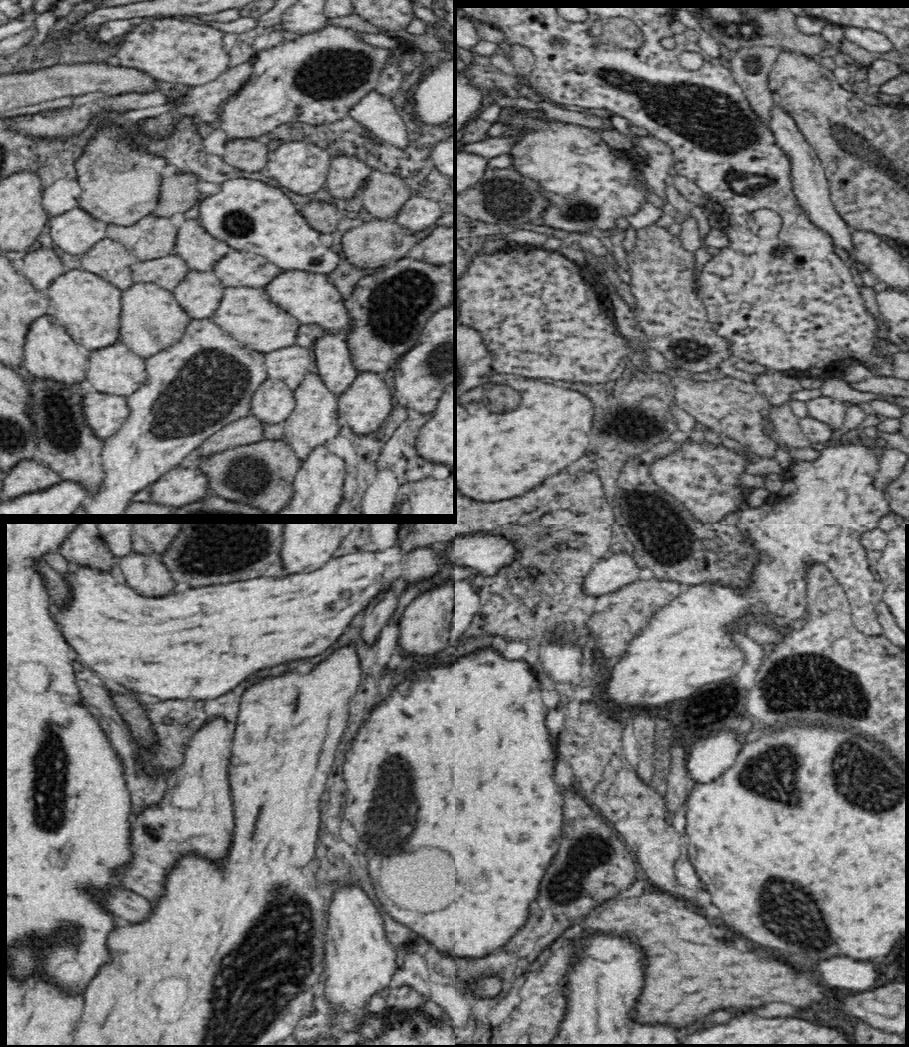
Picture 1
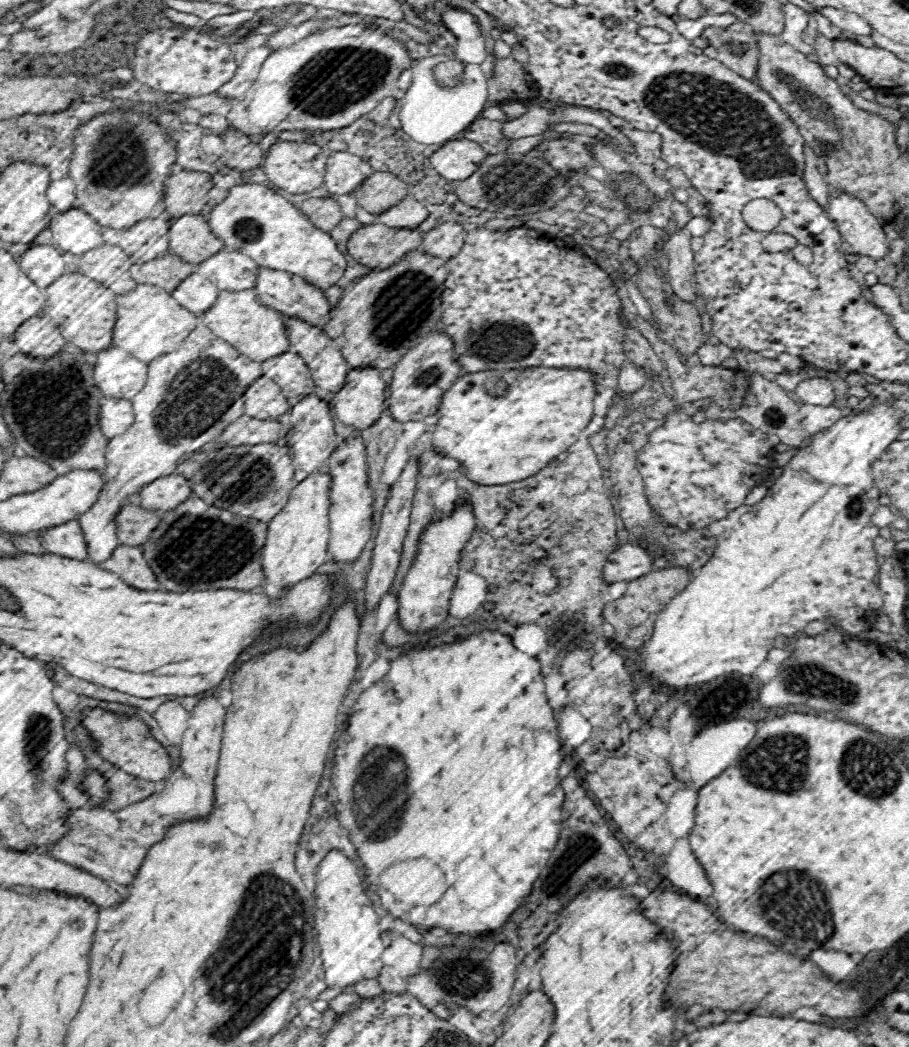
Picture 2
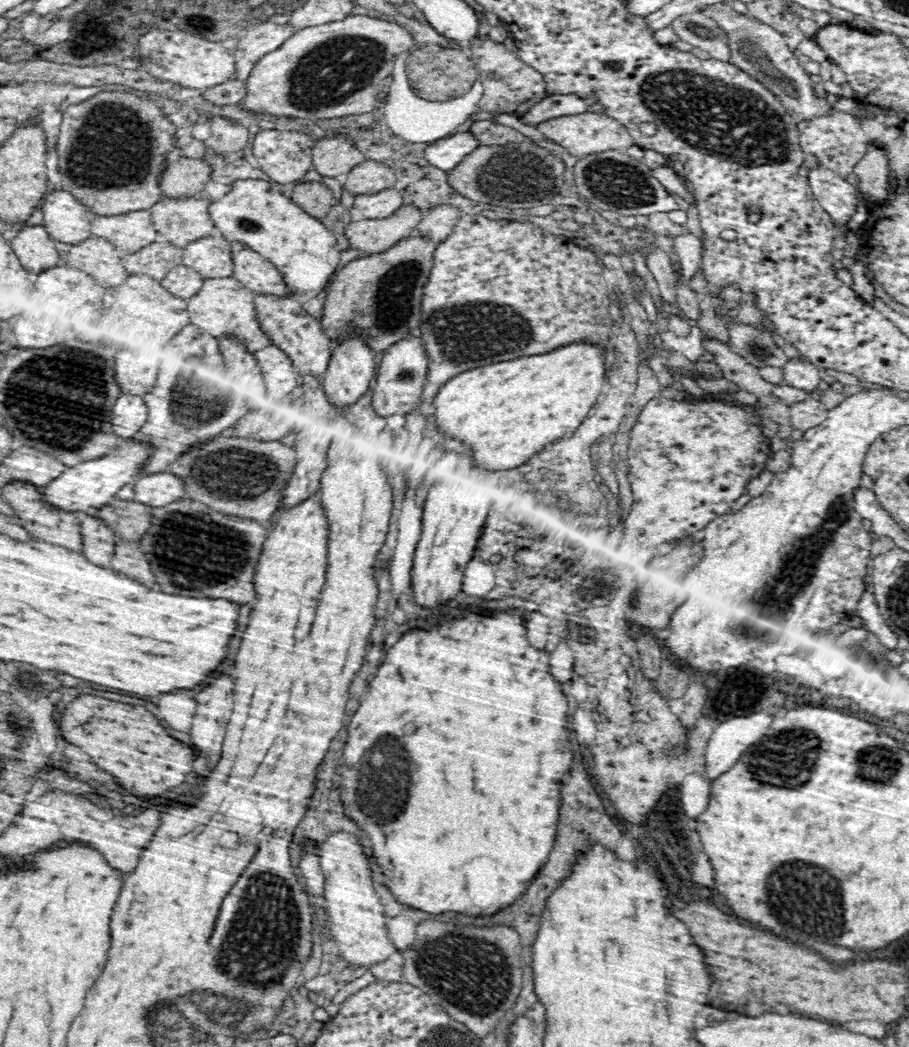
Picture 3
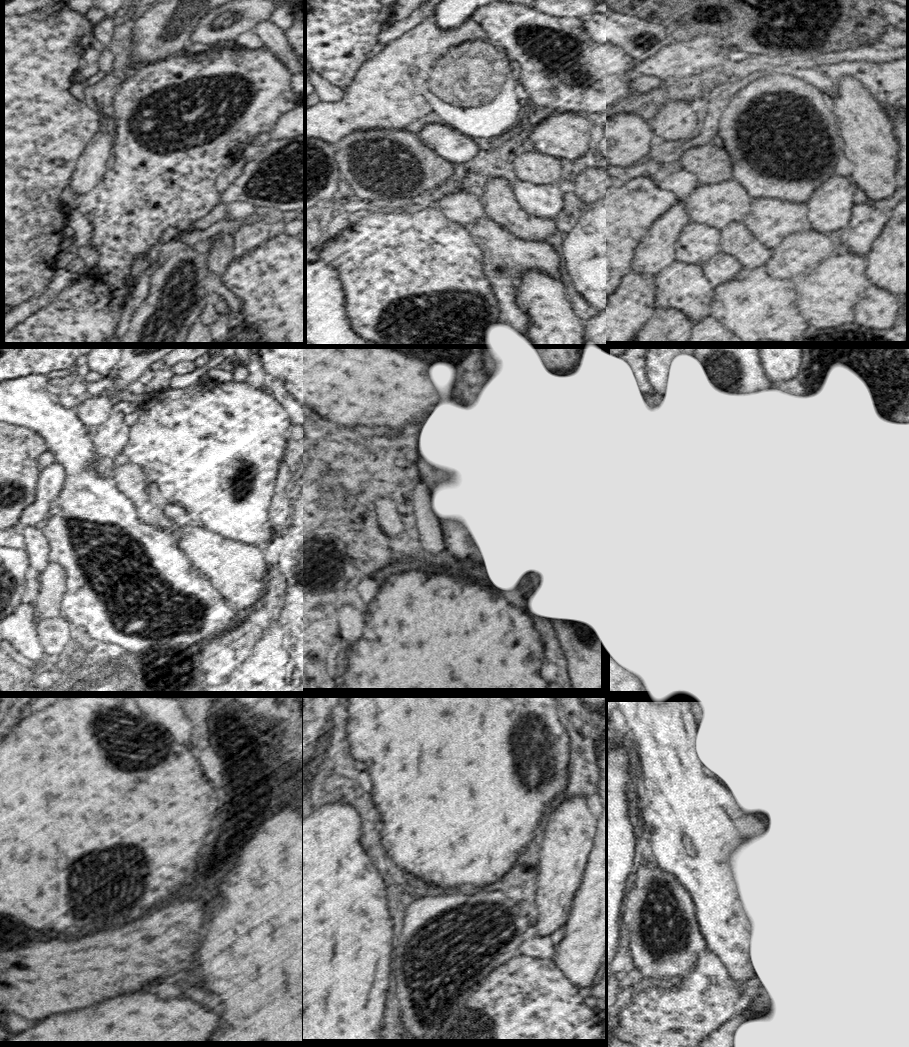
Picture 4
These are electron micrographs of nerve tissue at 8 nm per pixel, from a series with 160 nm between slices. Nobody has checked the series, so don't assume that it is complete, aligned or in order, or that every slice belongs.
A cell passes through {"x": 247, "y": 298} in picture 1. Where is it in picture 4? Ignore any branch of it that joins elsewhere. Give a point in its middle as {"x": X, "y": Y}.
{"x": 681, "y": 286}

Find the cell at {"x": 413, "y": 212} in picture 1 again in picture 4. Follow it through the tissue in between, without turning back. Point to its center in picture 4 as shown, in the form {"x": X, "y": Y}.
{"x": 546, "y": 200}

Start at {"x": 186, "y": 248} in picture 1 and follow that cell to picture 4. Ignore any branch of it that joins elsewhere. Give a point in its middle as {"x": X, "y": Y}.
{"x": 715, "y": 206}

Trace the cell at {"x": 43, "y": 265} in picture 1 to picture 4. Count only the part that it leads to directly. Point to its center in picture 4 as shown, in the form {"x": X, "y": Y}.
{"x": 866, "y": 220}

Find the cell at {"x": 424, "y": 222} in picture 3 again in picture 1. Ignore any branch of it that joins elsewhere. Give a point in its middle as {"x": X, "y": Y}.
{"x": 445, "y": 243}

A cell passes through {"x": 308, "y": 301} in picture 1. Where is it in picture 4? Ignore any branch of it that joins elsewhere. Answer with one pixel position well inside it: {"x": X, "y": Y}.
{"x": 655, "y": 251}

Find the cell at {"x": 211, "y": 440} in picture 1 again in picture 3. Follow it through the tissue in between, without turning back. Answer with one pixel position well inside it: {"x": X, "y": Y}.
{"x": 270, "y": 425}

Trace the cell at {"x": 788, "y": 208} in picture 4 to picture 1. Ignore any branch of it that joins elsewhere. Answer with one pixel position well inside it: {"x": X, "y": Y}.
{"x": 152, "y": 237}

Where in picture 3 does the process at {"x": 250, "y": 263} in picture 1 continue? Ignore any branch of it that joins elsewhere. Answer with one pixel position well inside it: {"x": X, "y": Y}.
{"x": 211, "y": 256}

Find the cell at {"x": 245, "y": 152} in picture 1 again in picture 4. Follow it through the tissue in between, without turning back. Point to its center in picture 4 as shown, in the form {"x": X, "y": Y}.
{"x": 676, "y": 120}

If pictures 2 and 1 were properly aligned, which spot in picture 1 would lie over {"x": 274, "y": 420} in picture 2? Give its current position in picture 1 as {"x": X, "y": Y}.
{"x": 272, "y": 410}

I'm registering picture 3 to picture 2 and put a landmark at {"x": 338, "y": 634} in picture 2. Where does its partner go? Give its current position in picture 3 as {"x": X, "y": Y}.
{"x": 346, "y": 638}

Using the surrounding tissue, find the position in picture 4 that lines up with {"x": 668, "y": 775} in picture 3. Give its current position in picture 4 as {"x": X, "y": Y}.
{"x": 247, "y": 765}

